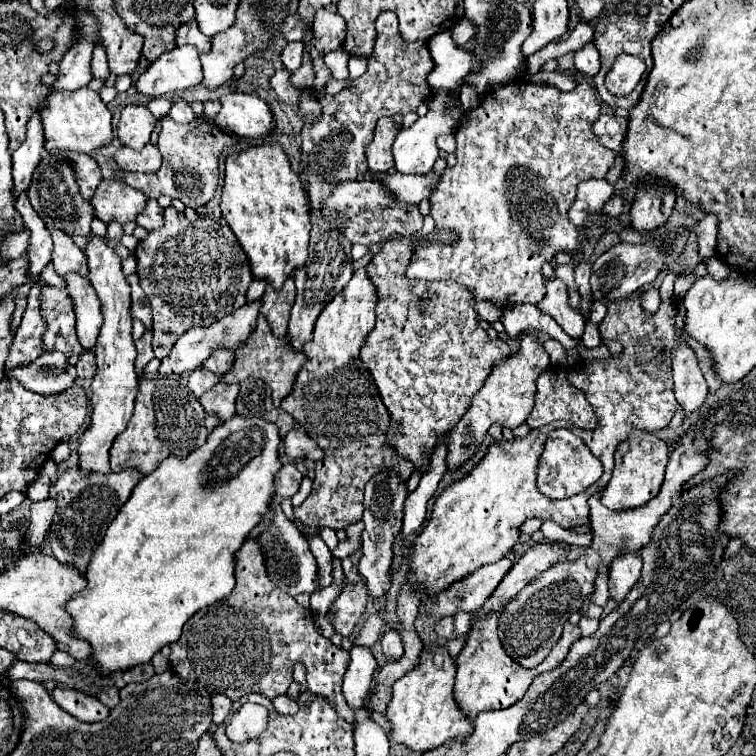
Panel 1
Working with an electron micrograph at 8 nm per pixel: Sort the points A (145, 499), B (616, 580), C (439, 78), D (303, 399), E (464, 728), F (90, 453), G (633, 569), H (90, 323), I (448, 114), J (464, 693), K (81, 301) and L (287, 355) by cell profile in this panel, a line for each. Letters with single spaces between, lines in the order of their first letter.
A
B G
C
D
E
F
H K
I
J
L

